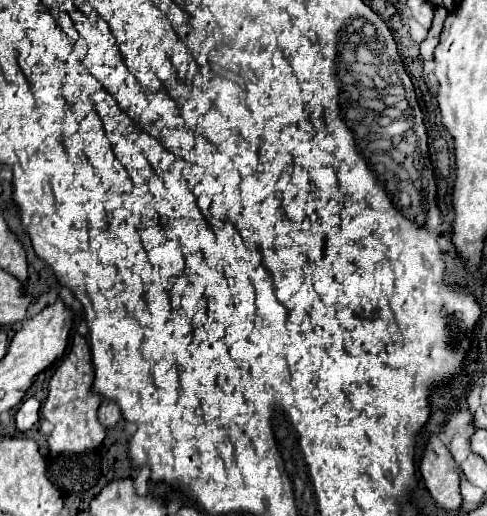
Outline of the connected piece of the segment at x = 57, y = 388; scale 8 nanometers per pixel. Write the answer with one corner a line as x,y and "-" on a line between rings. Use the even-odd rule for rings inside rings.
79,333
73,335
69,353
61,359
59,367
55,369
47,401
41,409
43,419
53,423
53,431
47,439
49,449
53,453
83,453
87,449
95,449
105,439
105,427
97,421
97,407
101,403
99,395
89,395
89,383
93,381
93,367
89,355
89,343

